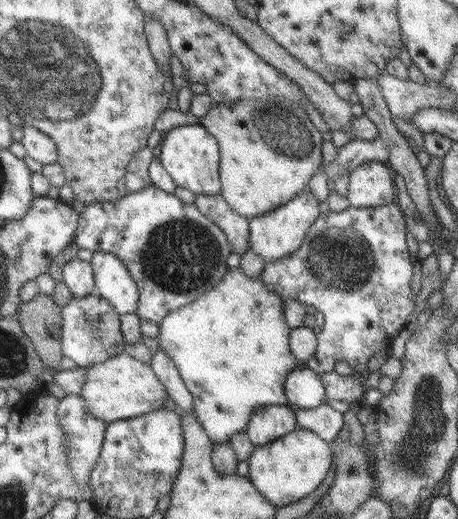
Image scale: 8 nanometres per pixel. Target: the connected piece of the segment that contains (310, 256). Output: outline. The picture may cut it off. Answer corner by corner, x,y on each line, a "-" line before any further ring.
394,203
360,208
348,205
340,212
320,213
306,230
300,246
284,257
265,262
260,276
264,286
282,300
292,298
322,313
321,331
316,333
316,352
305,364
318,374
332,371
336,362
344,360
352,369
352,377
364,383
370,374
367,369
370,356
389,347
398,332
405,328
408,316
414,312
410,293
412,262
406,247
404,214

